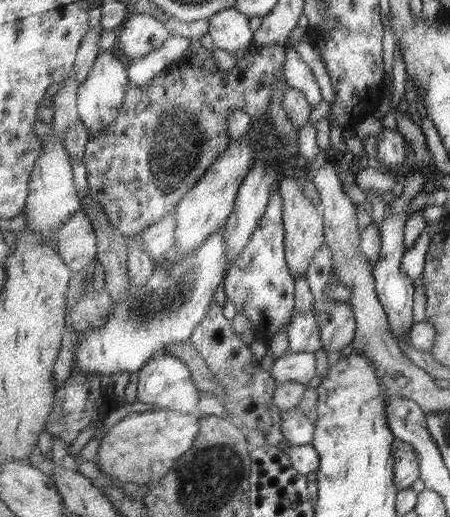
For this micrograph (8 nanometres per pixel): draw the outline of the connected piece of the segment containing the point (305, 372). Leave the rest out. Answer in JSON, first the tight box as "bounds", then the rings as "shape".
{"bounds":[270,353,316,386],"shape":[[[286,353],[275,360],[270,371],[278,385],[287,382],[298,382],[302,386],[316,379],[316,355],[314,353]]]}

